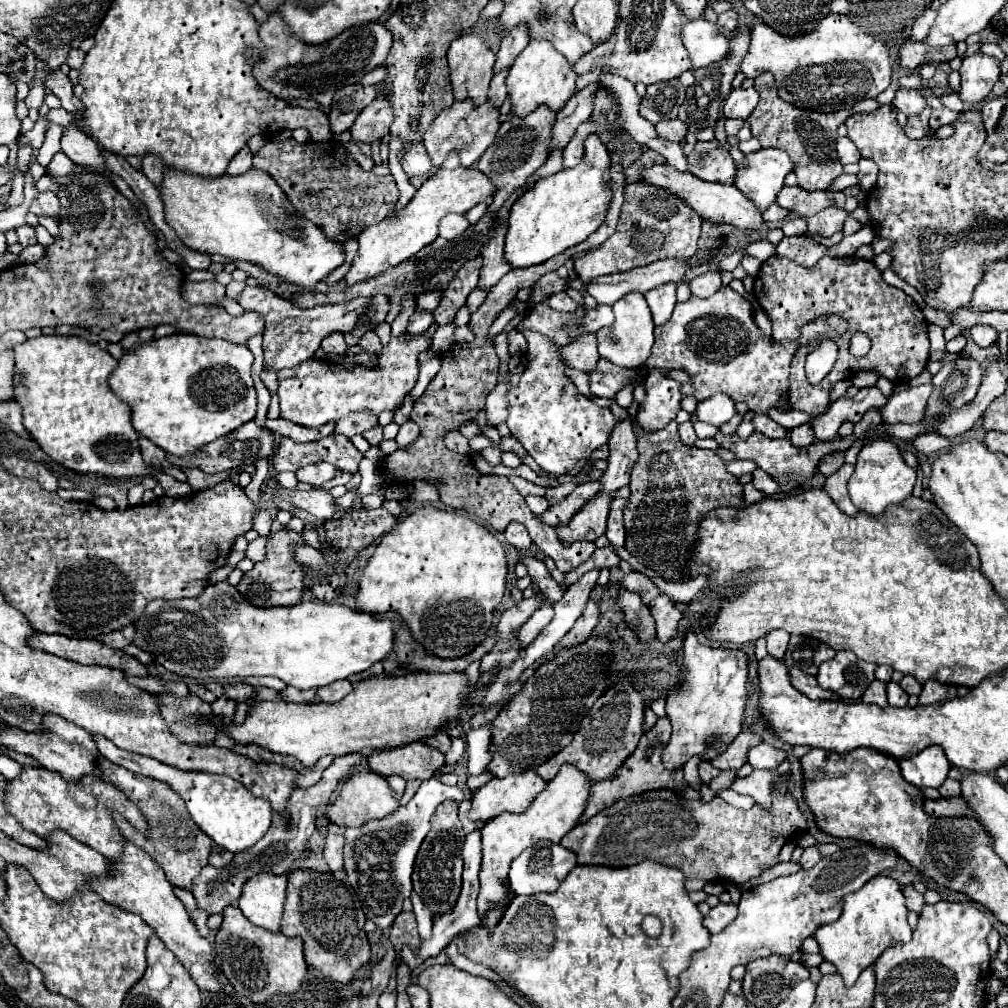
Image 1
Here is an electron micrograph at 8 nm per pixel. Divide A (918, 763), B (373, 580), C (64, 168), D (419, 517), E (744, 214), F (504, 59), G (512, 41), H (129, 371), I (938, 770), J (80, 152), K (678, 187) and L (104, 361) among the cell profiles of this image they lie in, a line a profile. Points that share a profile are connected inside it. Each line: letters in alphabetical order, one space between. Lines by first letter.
A I
B D
C
E K
F G
H
J
L

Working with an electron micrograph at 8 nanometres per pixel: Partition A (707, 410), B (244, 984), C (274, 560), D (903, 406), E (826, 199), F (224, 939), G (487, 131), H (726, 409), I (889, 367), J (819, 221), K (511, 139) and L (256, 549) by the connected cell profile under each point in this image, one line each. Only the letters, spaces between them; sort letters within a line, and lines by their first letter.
A H
B F
C
D
E
G
I
J
K
L

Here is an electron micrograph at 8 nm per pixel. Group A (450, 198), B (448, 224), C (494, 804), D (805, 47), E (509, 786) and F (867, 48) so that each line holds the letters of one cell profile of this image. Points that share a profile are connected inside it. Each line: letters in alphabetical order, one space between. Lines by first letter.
A
B
C E
D F

